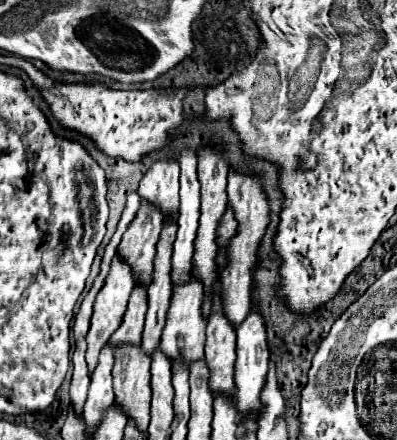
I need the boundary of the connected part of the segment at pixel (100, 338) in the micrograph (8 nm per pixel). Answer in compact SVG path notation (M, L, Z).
M115 258L111 262L111 272L107 276L107 282L103 290L97 294L95 306L93 306L93 318L91 318L91 328L87 334L87 366L89 374L95 370L99 362L99 352L111 338L111 334L119 328L123 314L127 310L129 294L133 290L131 274L127 274L127 266Z

